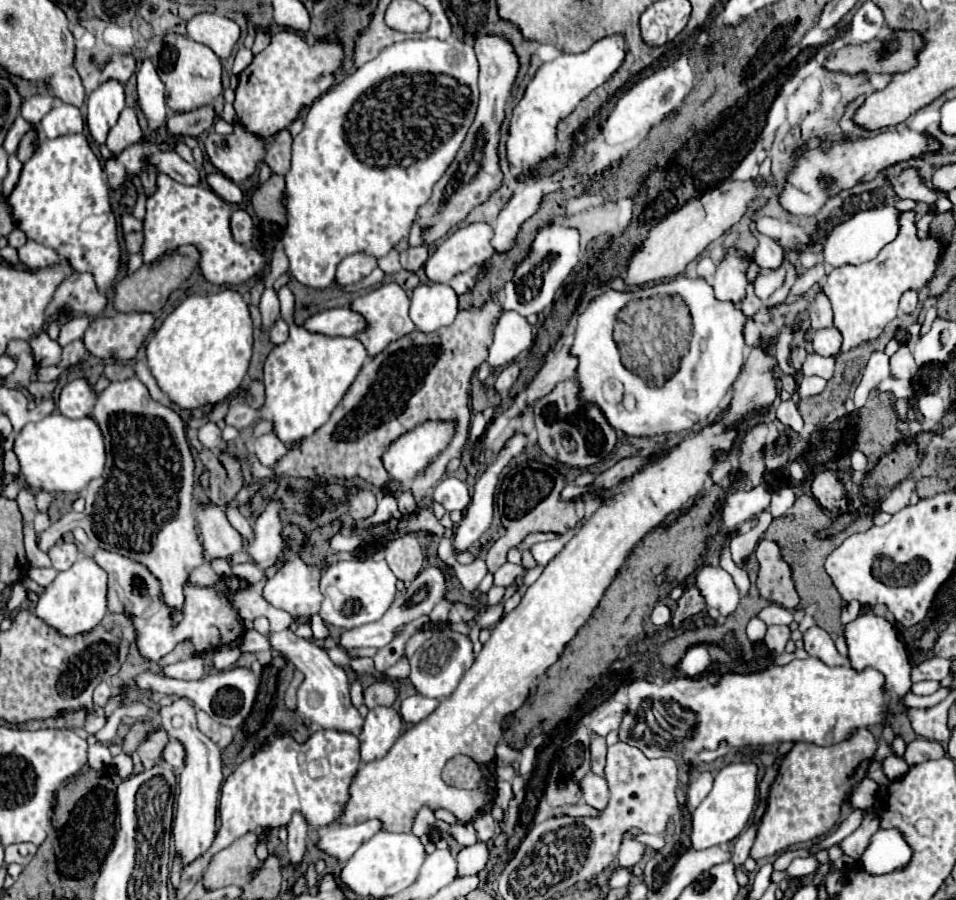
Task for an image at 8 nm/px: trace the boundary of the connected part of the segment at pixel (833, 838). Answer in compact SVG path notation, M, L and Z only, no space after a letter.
M855 809L843 823L841 823L841 827L837 827L837 831L835 833L831 833L825 841L821 841L819 845L813 845L811 847L811 851L815 853L815 851L819 851L819 849L829 849L831 845L837 845L837 843L841 843L847 835L851 835L859 825L861 825L861 821L863 821L863 811L859 811L859 809Z

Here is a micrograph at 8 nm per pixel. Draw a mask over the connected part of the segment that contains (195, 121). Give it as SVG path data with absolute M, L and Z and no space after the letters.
M205 105L187 113L175 113L173 117L169 117L167 121L167 131L173 137L199 137L201 133L205 133L215 121L215 109L213 105Z

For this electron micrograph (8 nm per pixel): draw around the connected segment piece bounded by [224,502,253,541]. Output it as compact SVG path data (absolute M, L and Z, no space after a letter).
M228 502L225 506L225 513L228 521L245 539L246 541L253 540L252 524L240 513L239 509L235 507L231 502Z

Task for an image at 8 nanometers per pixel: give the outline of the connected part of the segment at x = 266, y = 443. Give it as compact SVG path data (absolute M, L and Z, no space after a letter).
M267 433L267 435L261 435L259 439L255 439L253 453L261 465L273 467L287 453L287 447L273 433Z

